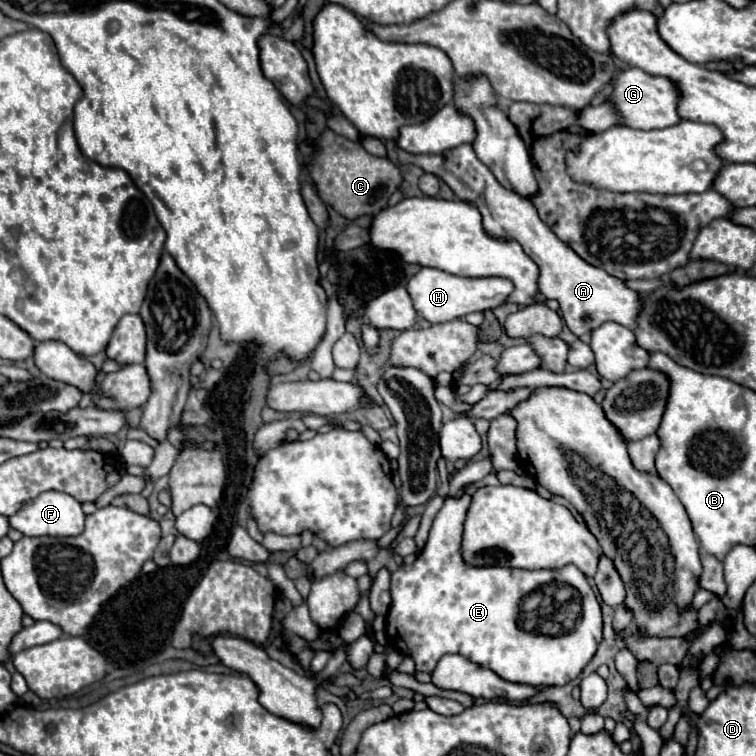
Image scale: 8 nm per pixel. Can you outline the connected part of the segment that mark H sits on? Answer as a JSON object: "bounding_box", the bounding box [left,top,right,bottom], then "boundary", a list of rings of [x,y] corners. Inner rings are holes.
{"bounding_box":[407,268,513,324],"boundary":[[[421,268],[415,276],[409,278],[407,292],[411,296],[411,302],[415,304],[415,312],[419,312],[423,320],[439,324],[463,318],[477,310],[493,310],[501,306],[513,292],[513,284],[505,278],[461,278],[437,268]]]}

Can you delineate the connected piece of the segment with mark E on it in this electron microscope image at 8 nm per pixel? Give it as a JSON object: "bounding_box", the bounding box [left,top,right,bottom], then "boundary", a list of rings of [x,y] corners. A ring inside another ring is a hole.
{"bounding_box":[387,494,603,686],"boundary":[[[463,494],[459,500],[447,498],[443,508],[437,512],[437,516],[433,520],[427,544],[421,550],[421,554],[417,556],[417,560],[409,566],[397,568],[391,574],[391,598],[393,598],[393,602],[391,602],[391,608],[387,614],[387,634],[397,634],[397,636],[393,636],[393,646],[399,652],[403,652],[405,656],[413,658],[417,672],[433,672],[433,668],[437,666],[441,656],[461,654],[461,656],[469,658],[471,662],[479,664],[481,668],[493,670],[495,674],[499,674],[507,682],[519,682],[519,684],[531,684],[531,686],[563,686],[563,684],[575,680],[581,674],[581,670],[587,666],[587,662],[593,658],[593,654],[597,652],[597,646],[601,642],[601,626],[603,626],[601,606],[599,606],[585,574],[573,564],[563,566],[559,570],[517,570],[517,568],[501,568],[501,566],[469,566],[469,564],[465,564],[463,554],[461,554],[461,538],[463,538],[463,522],[465,522],[465,514],[467,514],[469,506],[471,506],[469,494]],[[525,598],[531,598],[531,604],[527,604]]]}

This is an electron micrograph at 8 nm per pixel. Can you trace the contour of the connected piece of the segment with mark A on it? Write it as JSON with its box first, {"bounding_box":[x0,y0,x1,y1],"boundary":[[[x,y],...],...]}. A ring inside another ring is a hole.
{"bounding_box":[401,144,639,336],"boundary":[[[471,144],[455,146],[443,154],[437,155],[412,155],[402,154],[401,164],[417,164],[425,172],[443,178],[449,188],[467,202],[473,202],[481,216],[487,234],[495,238],[513,238],[517,240],[527,256],[539,266],[539,290],[545,298],[555,298],[561,306],[561,314],[569,330],[577,336],[595,330],[603,322],[617,322],[631,330],[635,330],[635,320],[639,318],[639,292],[627,288],[625,280],[607,274],[603,268],[595,268],[579,258],[569,244],[559,240],[555,232],[539,218],[537,208],[523,200],[519,194],[503,188],[491,170],[475,156]]]}

